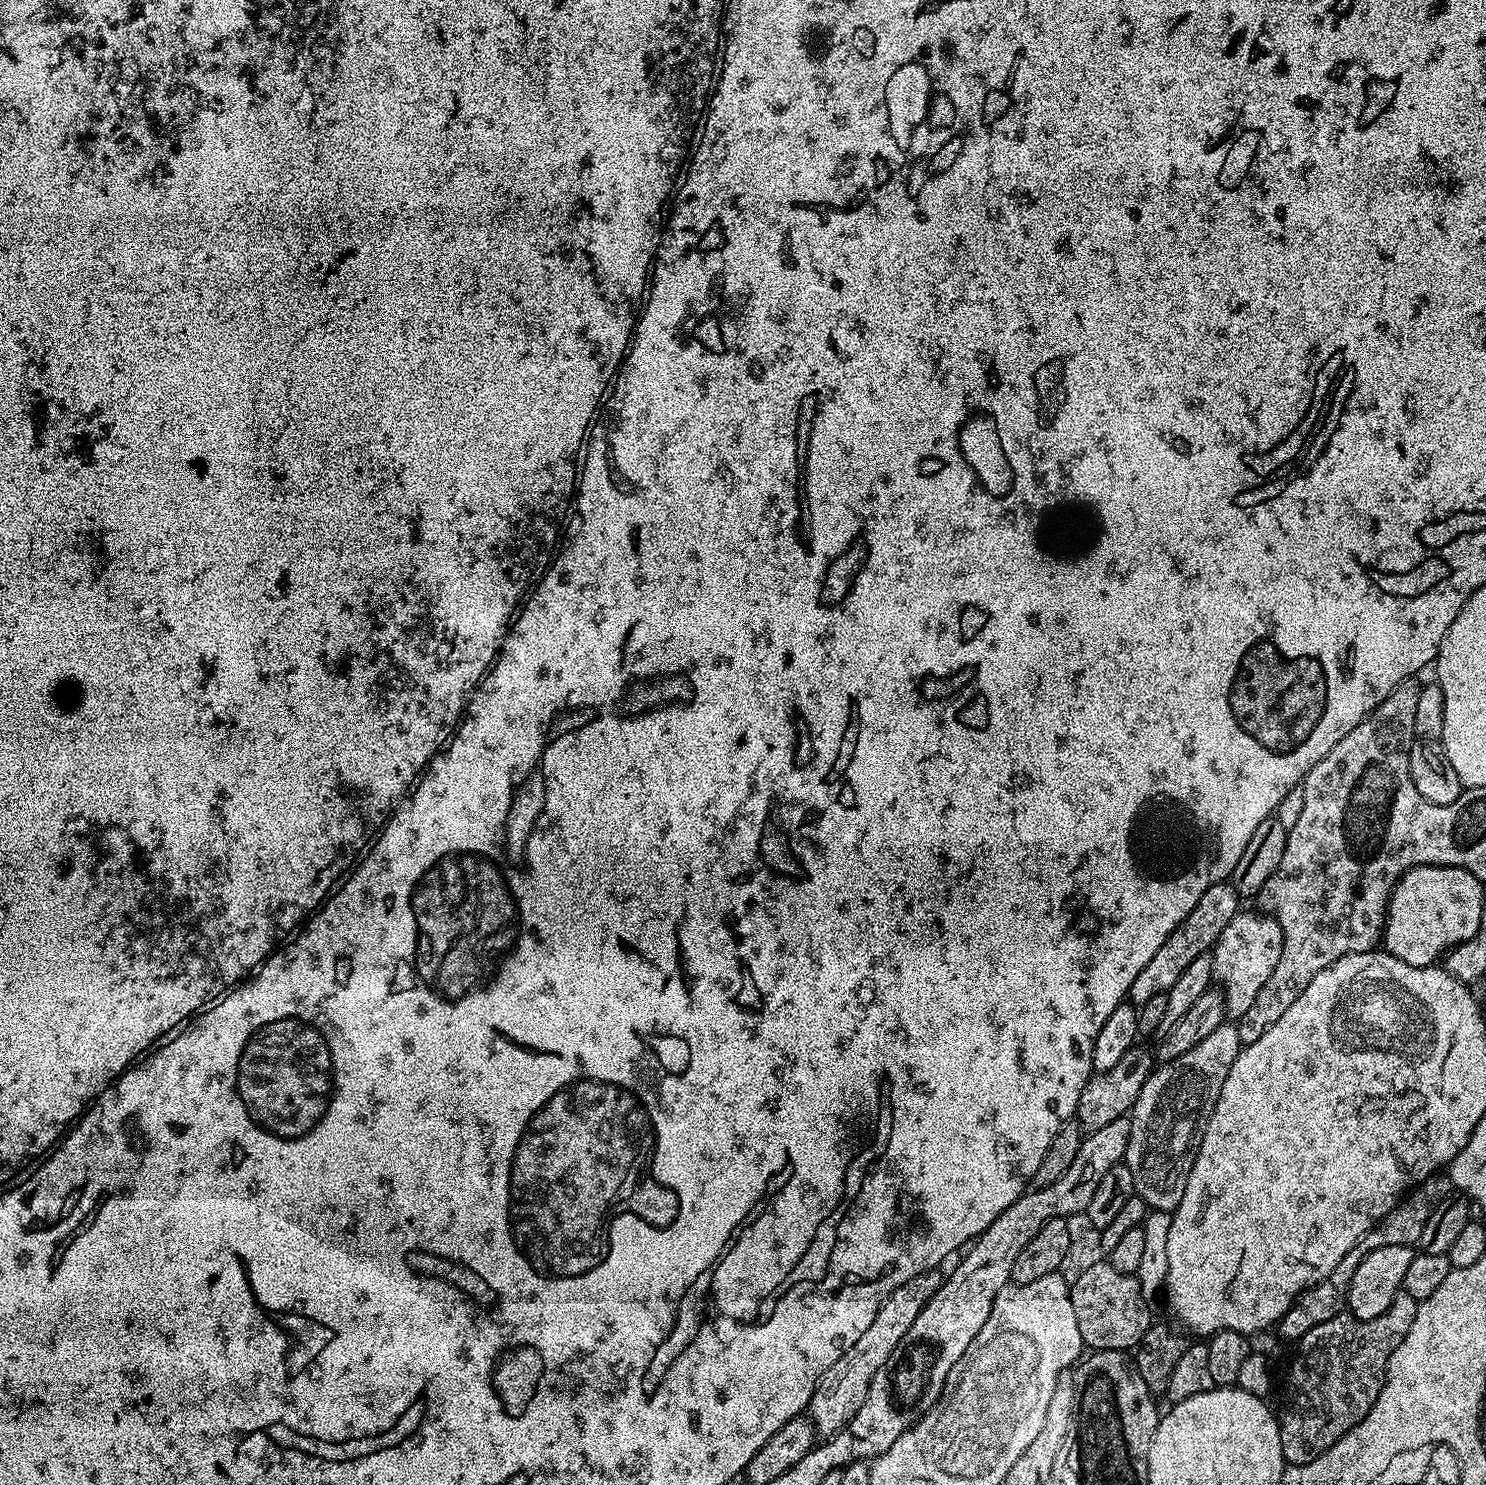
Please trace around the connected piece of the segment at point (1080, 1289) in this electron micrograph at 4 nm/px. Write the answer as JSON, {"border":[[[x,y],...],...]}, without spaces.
{"border":[[[1107,1262],[1092,1264],[1089,1268],[1082,1269],[1080,1277],[1076,1281],[1073,1279],[1070,1287],[1074,1302],[1074,1318],[1078,1318],[1078,1334],[1082,1334],[1089,1349],[1102,1352],[1124,1352],[1135,1349],[1146,1334],[1146,1330],[1154,1323],[1152,1312],[1148,1309],[1149,1297],[1142,1294],[1139,1280],[1135,1276],[1114,1270],[1114,1266],[1110,1266]]]}

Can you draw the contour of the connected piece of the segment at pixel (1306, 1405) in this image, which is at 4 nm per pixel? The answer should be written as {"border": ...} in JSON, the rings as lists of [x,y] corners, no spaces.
{"border":[[[1401,1290],[1390,1302],[1390,1310],[1378,1314],[1378,1318],[1359,1320],[1341,1314],[1322,1322],[1322,1326],[1314,1326],[1299,1340],[1296,1357],[1288,1368],[1284,1405],[1278,1408],[1285,1465],[1314,1462],[1370,1414],[1384,1385],[1390,1354],[1406,1338],[1417,1303]]]}

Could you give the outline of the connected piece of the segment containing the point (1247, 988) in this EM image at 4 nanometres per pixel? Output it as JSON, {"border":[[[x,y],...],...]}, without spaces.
{"border":[[[1242,910],[1226,926],[1226,930],[1222,930],[1210,955],[1215,983],[1224,994],[1225,1013],[1232,1018],[1244,1016],[1254,998],[1258,998],[1258,990],[1266,986],[1270,974],[1274,974],[1274,966],[1278,966],[1282,958],[1282,926],[1278,926],[1273,916],[1256,910]]]}

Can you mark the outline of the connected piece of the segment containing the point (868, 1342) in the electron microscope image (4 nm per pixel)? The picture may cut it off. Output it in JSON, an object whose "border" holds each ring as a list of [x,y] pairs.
{"border":[[[936,1270],[918,1274],[910,1278],[910,1282],[902,1282],[902,1286],[895,1288],[886,1298],[874,1322],[870,1322],[870,1327],[863,1332],[862,1338],[858,1338],[858,1342],[854,1342],[854,1346],[850,1346],[850,1350],[846,1350],[846,1354],[842,1354],[842,1358],[838,1358],[838,1362],[834,1362],[834,1366],[830,1366],[830,1370],[820,1376],[806,1412],[813,1428],[821,1437],[827,1438],[847,1429],[854,1414],[858,1414],[862,1402],[866,1402],[866,1390],[870,1390],[874,1374],[878,1374],[882,1362],[886,1362],[886,1358],[894,1354],[910,1322],[914,1322],[914,1318],[922,1314],[926,1302],[930,1302],[930,1298],[938,1294],[943,1284],[944,1276]]]}

